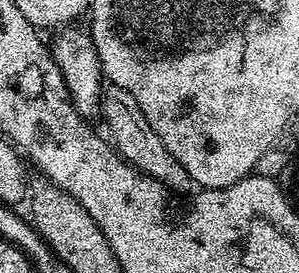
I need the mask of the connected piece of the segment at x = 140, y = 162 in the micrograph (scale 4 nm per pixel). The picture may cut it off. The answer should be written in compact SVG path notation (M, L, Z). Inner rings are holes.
M107 85L102 91L100 116L102 120L106 120L106 126L110 129L109 141L129 166L134 166L141 174L151 174L157 182L167 186L176 196L190 196L195 193L196 184L192 176L188 176L184 164L180 164L180 160L176 160L176 156L172 156L172 152L164 148L164 140L160 140L156 132L152 132L152 124L144 120L144 112L140 112L132 92L124 92L124 88L119 86Z

